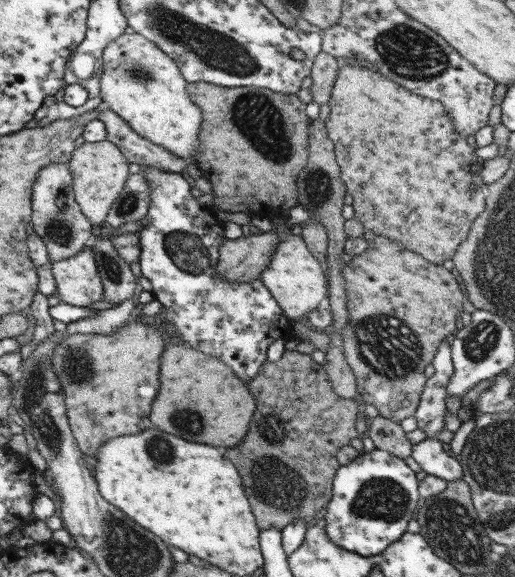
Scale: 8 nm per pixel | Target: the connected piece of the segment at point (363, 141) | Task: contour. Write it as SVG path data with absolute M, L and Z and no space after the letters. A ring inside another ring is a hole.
M346 64L337 70L330 93L330 100L327 104L330 107L330 115L324 120L324 126L327 130L328 138L334 145L334 155L336 162L339 164L340 178L347 189L347 201L351 203L354 211L352 217L359 221L366 228L366 231L369 230L376 236L383 236L396 241L403 248L421 256L422 259L430 263L441 264L444 261L450 261L457 247L468 234L468 229L473 220L483 211L484 199L488 189L480 176L483 160L474 154L474 149L467 145L465 138L454 130L453 124L443 109L441 102L419 97L407 91L404 87L393 83L393 81L374 69Z

